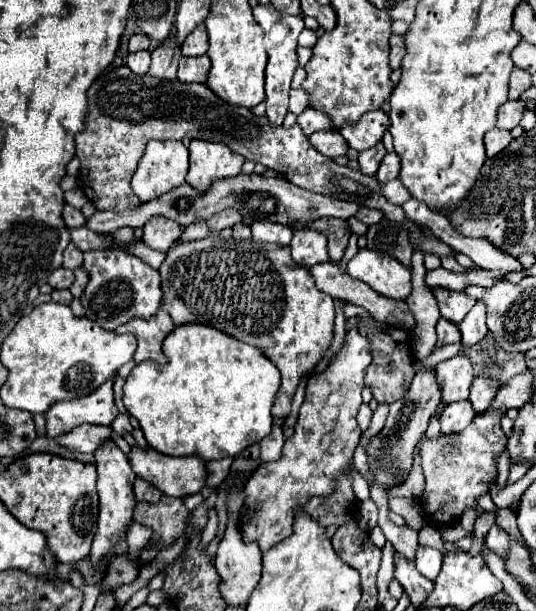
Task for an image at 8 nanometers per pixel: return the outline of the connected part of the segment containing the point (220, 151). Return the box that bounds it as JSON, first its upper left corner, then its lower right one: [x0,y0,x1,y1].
[187,140,245,192]

